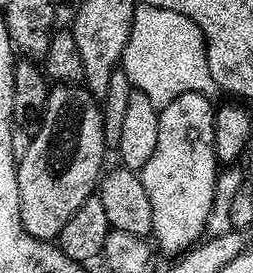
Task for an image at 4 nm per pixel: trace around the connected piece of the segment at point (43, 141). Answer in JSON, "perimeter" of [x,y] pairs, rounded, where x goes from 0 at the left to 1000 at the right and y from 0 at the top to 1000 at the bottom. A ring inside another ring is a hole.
{"perimeter":[[[225,304],[194,330],[194,359],[158,443],[166,473],[126,491],[111,564],[87,593],[67,597],[83,813],[126,868],[146,868],[158,883],[209,883],[237,872],[265,802],[281,802],[281,788],[296,788],[296,773],[312,773],[324,744],[372,718],[387,689],[407,634],[399,601],[411,597],[423,557],[415,440],[399,429],[387,359],[348,322],[304,304]]]}

